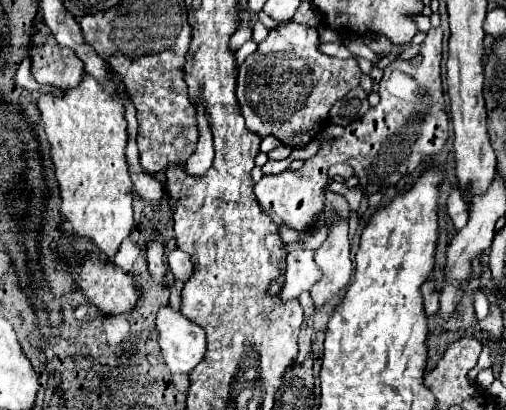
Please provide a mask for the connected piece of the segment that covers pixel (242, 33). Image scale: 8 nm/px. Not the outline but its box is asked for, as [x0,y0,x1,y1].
[230,26,252,50]

